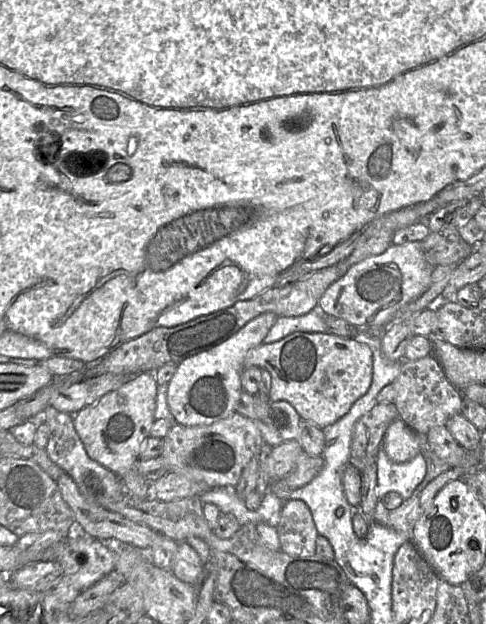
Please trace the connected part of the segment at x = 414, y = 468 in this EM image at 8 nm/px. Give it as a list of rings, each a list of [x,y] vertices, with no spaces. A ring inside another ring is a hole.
[[[380,449],[377,460],[376,494],[379,499],[390,491],[399,493],[407,500],[425,478],[427,464],[423,453],[405,463],[392,462]]]

